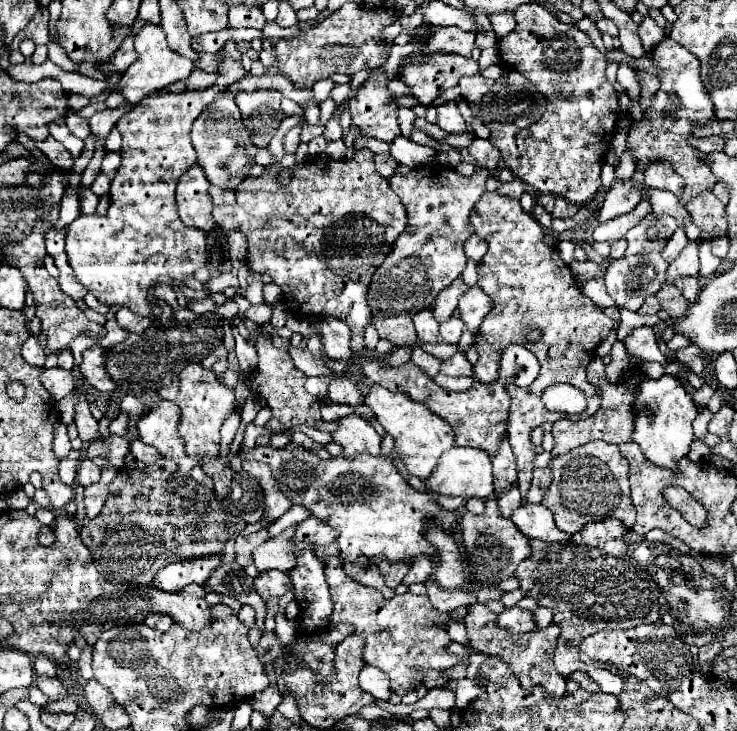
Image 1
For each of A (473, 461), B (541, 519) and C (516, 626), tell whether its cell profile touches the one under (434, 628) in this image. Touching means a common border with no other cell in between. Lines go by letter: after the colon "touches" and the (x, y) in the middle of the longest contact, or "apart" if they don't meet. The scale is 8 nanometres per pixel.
A: apart
B: apart
C: apart

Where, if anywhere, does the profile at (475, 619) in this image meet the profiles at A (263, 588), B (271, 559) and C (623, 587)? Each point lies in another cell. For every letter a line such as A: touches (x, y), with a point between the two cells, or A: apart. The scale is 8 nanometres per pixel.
A: apart
B: apart
C: touches (553, 651)

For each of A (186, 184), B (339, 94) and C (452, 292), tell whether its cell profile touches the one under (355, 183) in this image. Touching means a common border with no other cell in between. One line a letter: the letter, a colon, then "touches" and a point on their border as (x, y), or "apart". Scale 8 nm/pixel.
A: touches (212, 219)
B: apart
C: apart

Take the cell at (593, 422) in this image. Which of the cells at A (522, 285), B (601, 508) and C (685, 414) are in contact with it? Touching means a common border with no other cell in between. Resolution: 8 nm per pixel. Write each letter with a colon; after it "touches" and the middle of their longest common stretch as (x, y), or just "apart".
A: touches (580, 419)
B: touches (584, 444)
C: touches (633, 413)

